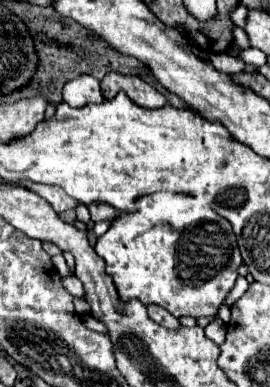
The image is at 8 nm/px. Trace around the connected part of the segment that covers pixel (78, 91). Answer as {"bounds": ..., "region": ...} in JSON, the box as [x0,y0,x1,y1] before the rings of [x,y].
{"bounds":[64,76,104,108],"region":[[[80,76],[64,86],[64,102],[72,108],[100,104],[102,100],[104,96],[100,92],[100,82],[94,76]]]}

